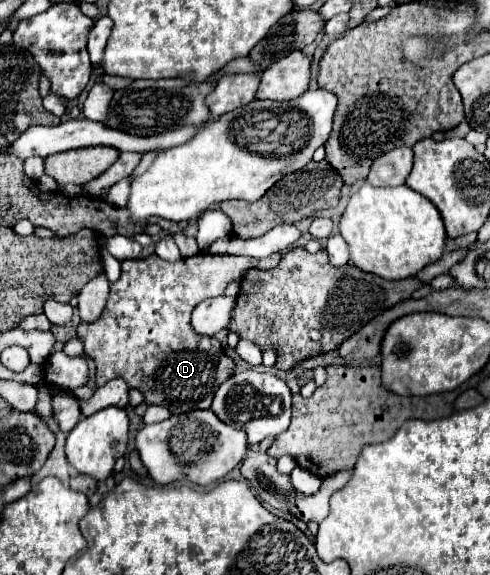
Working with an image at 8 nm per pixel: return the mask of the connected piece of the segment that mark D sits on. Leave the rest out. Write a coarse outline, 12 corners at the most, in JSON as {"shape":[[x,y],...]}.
{"shape":[[265,259],[123,261],[77,327],[95,387],[209,409],[235,361],[191,311]]}

